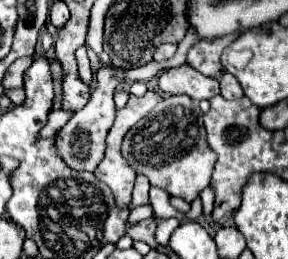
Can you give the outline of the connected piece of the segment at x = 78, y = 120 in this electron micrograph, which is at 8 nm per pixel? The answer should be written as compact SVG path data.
M188 29L186 37L178 43L178 51L172 59L156 62L154 60L148 62L146 65L130 68L130 69L118 69L118 67L112 67L112 65L100 65L98 71L96 71L96 87L92 89L92 97L90 101L86 103L84 109L76 111L76 115L62 127L60 131L60 137L56 141L56 147L62 155L62 159L66 159L68 167L76 169L76 171L94 171L98 167L98 163L102 161L104 157L104 149L106 149L106 135L116 119L116 105L114 105L114 91L116 91L116 85L120 81L126 81L127 79L132 81L147 81L159 74L168 67L180 67L186 63L186 53L192 45L198 43L198 35L194 29Z

